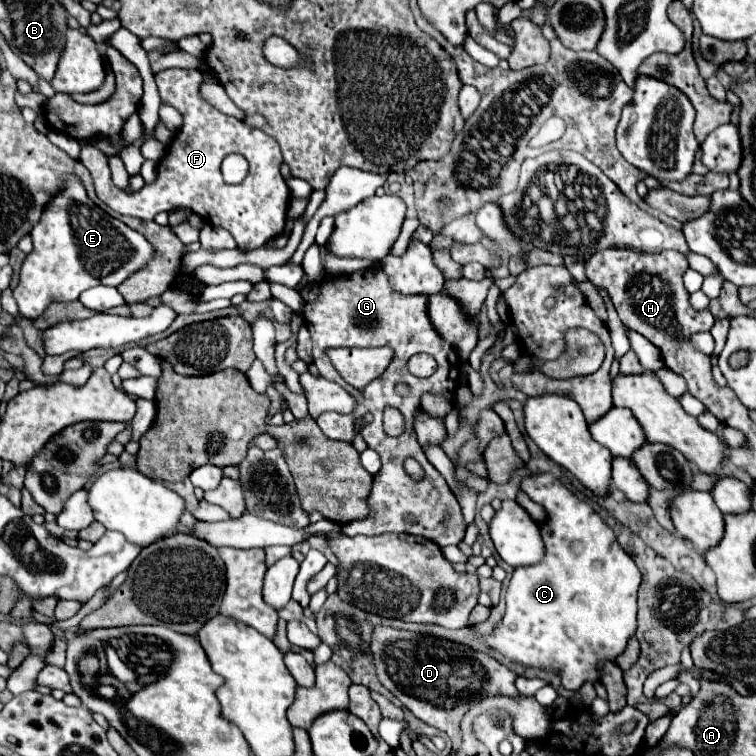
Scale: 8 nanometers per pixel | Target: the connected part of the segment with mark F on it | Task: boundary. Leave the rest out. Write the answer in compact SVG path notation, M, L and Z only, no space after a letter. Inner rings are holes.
M165 69L155 75L161 101L175 107L183 115L183 127L169 145L165 159L157 167L157 179L145 185L137 193L125 193L115 187L111 171L107 169L107 157L97 147L89 145L81 149L81 163L89 169L95 181L97 197L121 215L139 217L151 221L161 211L189 209L203 217L207 223L227 229L239 249L253 251L263 247L269 239L283 233L291 191L279 173L281 149L277 141L247 127L243 121L229 117L199 97L199 85L203 73L195 69ZM227 153L241 153L249 161L249 173L239 185L229 185L221 177L221 161Z

